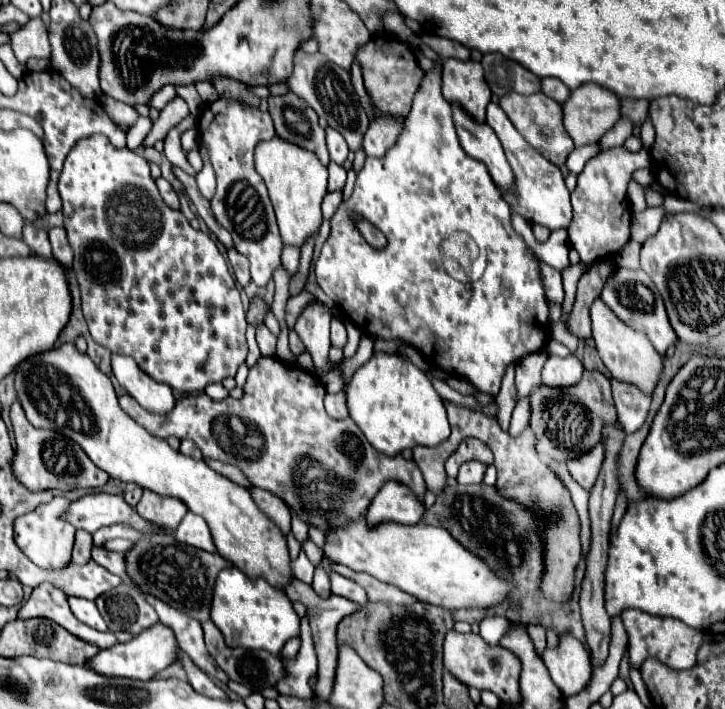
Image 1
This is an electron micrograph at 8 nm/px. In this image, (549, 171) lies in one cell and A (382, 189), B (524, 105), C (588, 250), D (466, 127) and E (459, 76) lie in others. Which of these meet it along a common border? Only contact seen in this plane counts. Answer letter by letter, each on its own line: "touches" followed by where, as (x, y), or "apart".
A: touches (509, 204)
B: touches (525, 138)
C: touches (572, 210)
D: touches (506, 158)
E: touches (486, 111)

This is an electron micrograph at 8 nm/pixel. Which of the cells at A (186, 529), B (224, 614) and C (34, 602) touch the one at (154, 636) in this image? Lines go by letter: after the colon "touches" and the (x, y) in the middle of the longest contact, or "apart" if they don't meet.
A: apart
B: apart
C: touches (109, 647)

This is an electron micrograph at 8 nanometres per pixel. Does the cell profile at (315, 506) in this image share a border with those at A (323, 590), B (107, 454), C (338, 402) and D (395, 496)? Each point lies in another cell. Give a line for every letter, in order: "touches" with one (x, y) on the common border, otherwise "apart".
A: apart
B: touches (137, 422)
C: touches (328, 414)
D: touches (398, 483)

